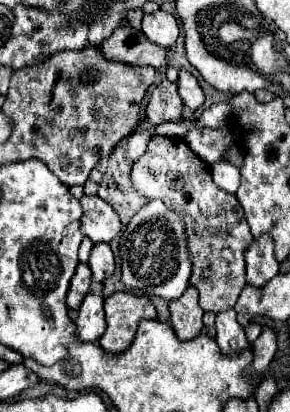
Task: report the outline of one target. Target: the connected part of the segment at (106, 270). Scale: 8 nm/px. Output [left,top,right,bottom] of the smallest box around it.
[88,245,116,283]

